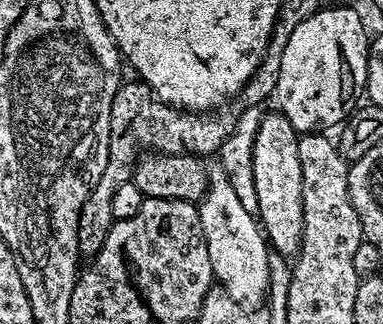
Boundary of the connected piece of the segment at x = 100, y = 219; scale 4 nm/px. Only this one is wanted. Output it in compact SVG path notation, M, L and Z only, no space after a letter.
M279 23L274 26L274 34L270 36L270 42L266 48L266 54L262 57L261 63L258 65L258 72L254 74L252 79L248 79L248 83L245 87L238 92L237 97L233 98L232 105L234 105L234 110L230 110L230 107L219 107L213 111L183 111L173 105L167 105L166 102L158 100L154 96L154 92L150 90L149 85L141 79L133 79L134 81L127 80L125 83L118 86L116 91L116 99L112 103L112 115L110 116L110 142L108 143L108 167L104 167L104 175L100 175L100 183L96 183L96 187L92 187L92 191L88 195L88 199L84 199L84 207L80 207L80 223L78 224L78 252L83 258L92 259L100 251L100 247L104 247L104 239L108 235L108 231L114 225L115 219L112 213L112 199L119 190L120 185L129 182L134 176L134 165L138 162L139 156L143 151L157 151L159 153L181 153L183 155L205 155L204 153L210 153L210 155L217 154L218 150L222 148L224 139L228 139L228 135L232 135L232 131L236 127L238 122L238 114L243 113L246 109L256 109L259 108L263 103L261 101L266 101L275 96L278 91L278 80L280 79L280 59L284 55L284 47L288 43L290 38L291 26L285 23Z

